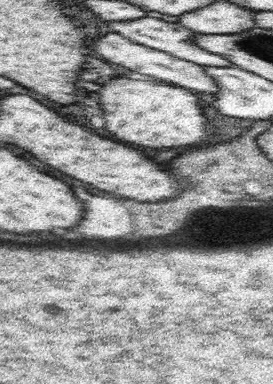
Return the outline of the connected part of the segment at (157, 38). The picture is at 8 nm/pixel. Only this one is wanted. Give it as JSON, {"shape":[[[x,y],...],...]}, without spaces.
{"shape":[[[144,16],[139,20],[110,22],[108,26],[113,32],[132,40],[135,44],[167,52],[181,60],[188,60],[203,67],[227,64],[227,60],[223,60],[221,56],[203,52],[199,46],[191,44],[193,32],[177,22],[163,22],[159,18]]]}

